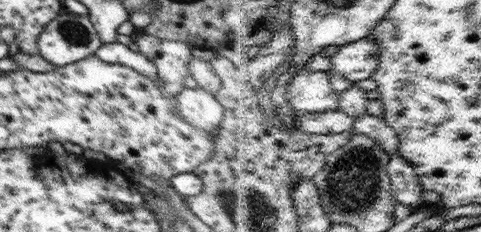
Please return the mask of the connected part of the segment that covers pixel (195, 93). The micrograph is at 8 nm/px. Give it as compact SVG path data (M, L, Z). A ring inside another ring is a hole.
M183 88L176 94L177 112L189 124L215 133L224 116L224 107L216 93L203 88Z

